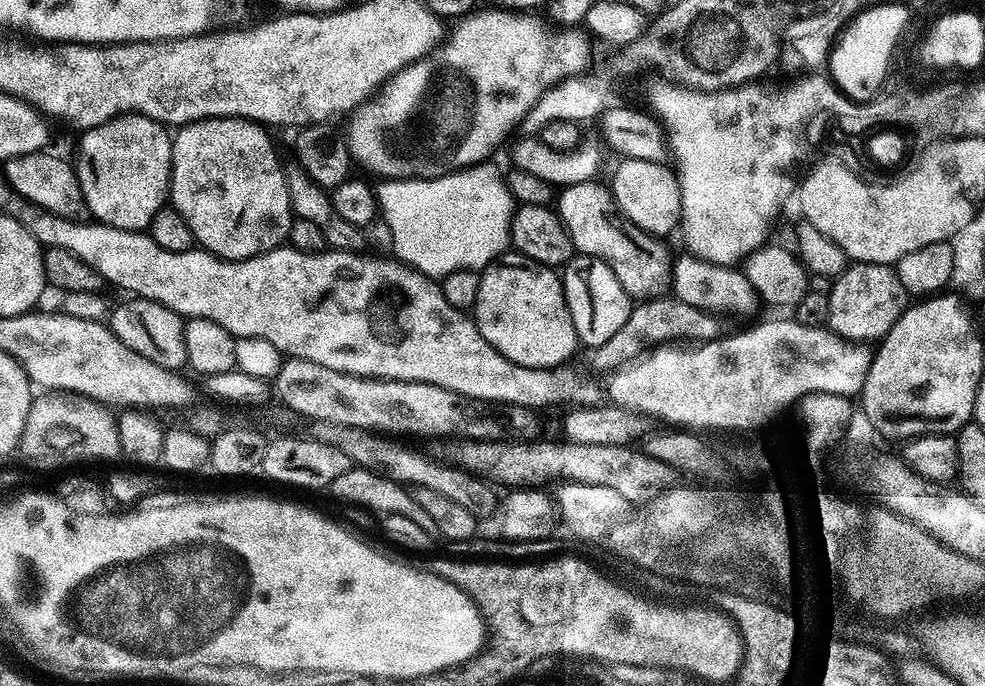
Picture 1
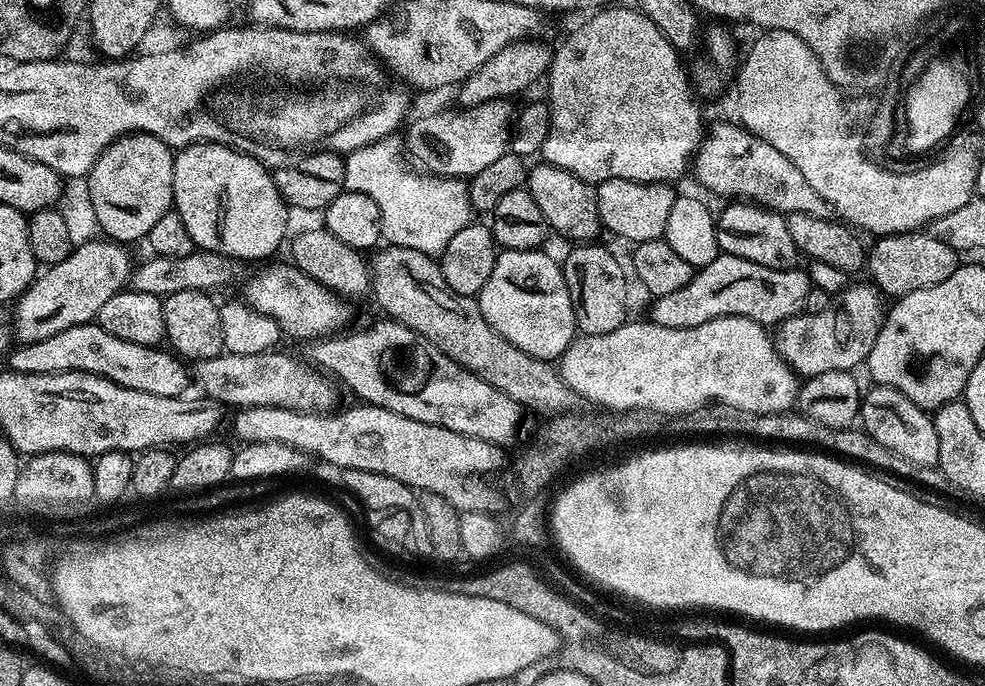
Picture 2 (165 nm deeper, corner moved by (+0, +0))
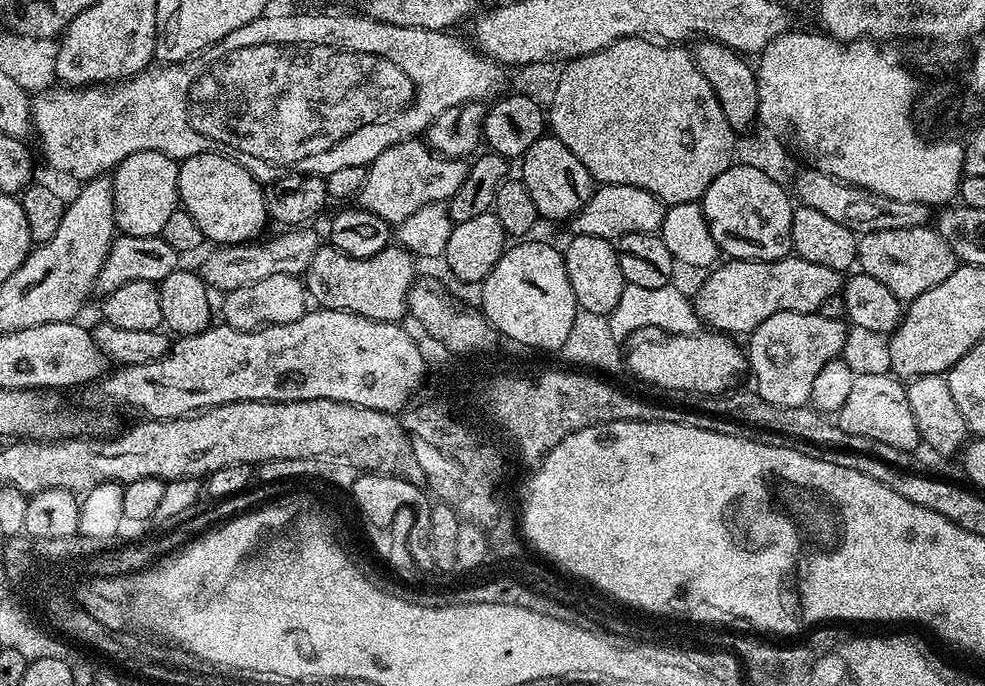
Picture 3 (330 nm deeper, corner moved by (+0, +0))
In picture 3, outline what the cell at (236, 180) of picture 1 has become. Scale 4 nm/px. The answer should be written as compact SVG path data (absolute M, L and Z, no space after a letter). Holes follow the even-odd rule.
M217 152L191 156L179 161L179 165L179 203L183 211L188 212L194 222L198 222L198 230L202 230L205 241L216 246L227 246L247 244L259 237L256 235L270 220L261 181L229 156L220 156Z

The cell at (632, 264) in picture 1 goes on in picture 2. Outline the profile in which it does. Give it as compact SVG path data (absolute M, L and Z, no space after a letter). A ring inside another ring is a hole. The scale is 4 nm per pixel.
M537 163L537 168L533 167L529 171L526 187L534 202L538 202L538 210L542 210L542 218L546 218L549 229L560 236L565 236L572 242L592 242L597 239L596 235L602 232L600 215L598 214L598 202L596 201L596 190L588 181L570 174L566 170L556 168L553 164Z

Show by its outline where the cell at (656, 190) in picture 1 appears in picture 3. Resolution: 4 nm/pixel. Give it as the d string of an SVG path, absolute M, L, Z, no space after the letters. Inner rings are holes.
M600 184L593 191L590 202L586 202L586 206L582 206L582 210L572 217L570 232L572 236L606 238L613 242L621 240L626 234L642 234L643 236L656 234L661 231L663 226L665 211L664 201L659 200L654 194L650 194L650 190L642 190L638 186L630 186L629 184Z

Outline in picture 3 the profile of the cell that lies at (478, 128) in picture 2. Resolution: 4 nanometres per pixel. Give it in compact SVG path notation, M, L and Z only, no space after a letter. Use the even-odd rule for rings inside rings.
M420 138L403 140L378 154L367 165L364 185L358 193L359 207L378 214L389 226L398 226L414 210L422 206L444 204L462 186L468 173L468 164L463 159L455 160L449 156L439 156L430 145Z

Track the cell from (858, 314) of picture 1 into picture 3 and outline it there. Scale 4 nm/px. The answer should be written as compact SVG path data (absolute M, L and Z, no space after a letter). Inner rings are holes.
M819 312L770 314L747 337L746 364L756 379L754 390L774 406L805 407L818 370L841 355L848 330L844 320L822 318Z

